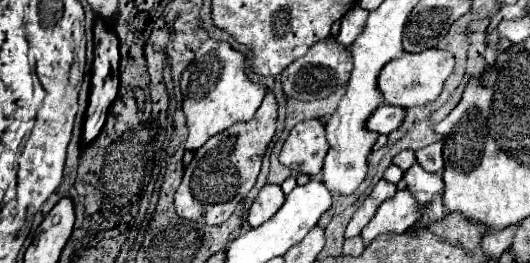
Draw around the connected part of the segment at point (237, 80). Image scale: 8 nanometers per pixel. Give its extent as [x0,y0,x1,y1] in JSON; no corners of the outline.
[180,40,264,152]

